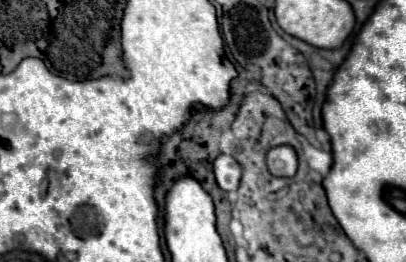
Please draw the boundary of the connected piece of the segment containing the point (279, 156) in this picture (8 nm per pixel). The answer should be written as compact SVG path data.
M280 145L280 147L272 147L266 153L266 165L274 177L294 177L298 159L296 159L296 153L292 147Z

